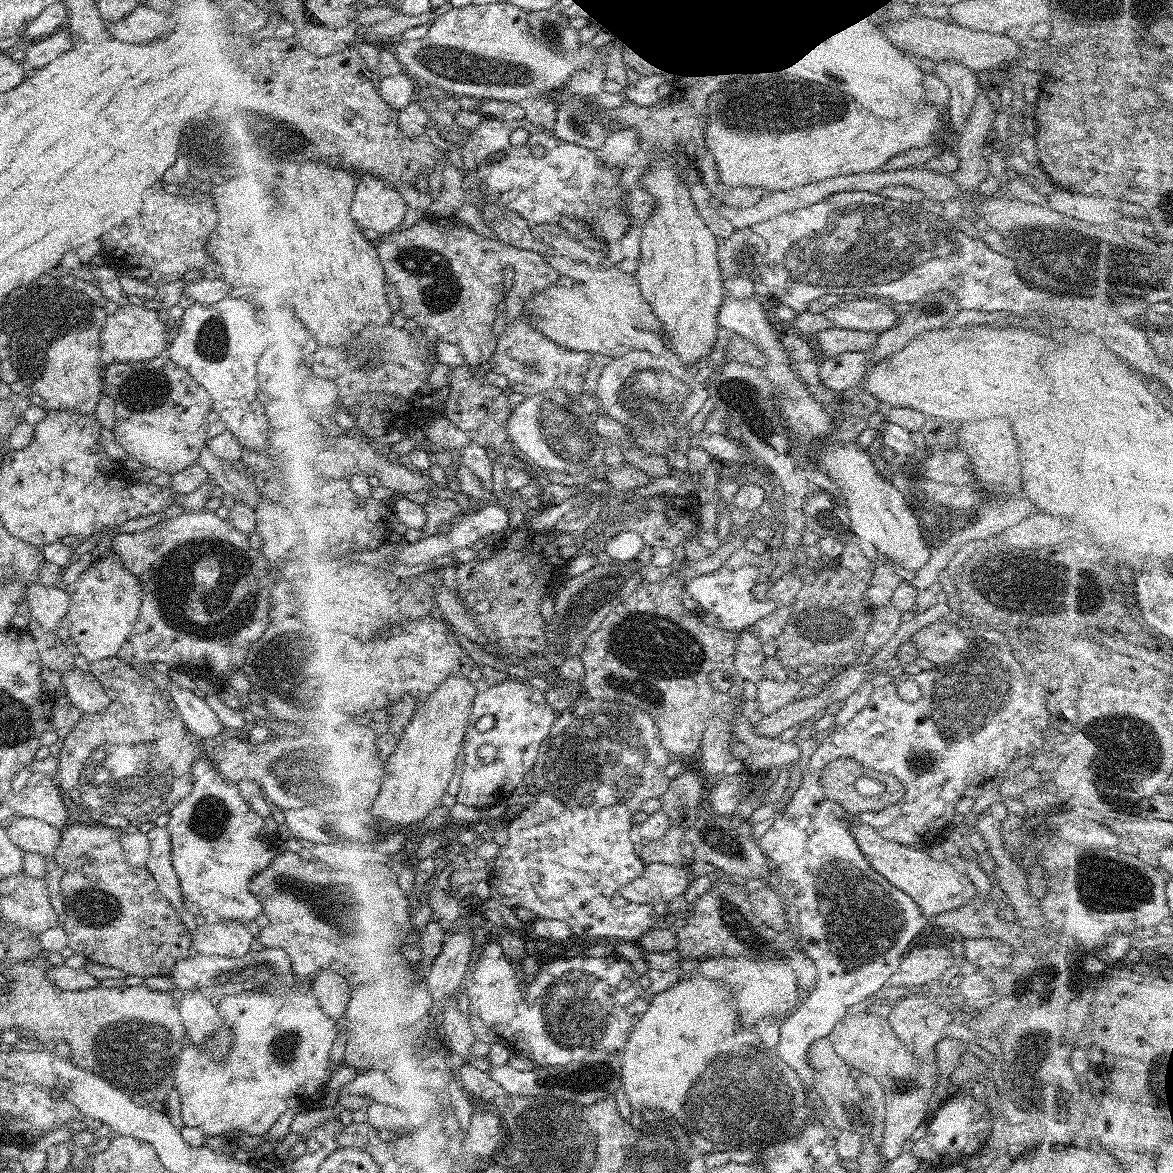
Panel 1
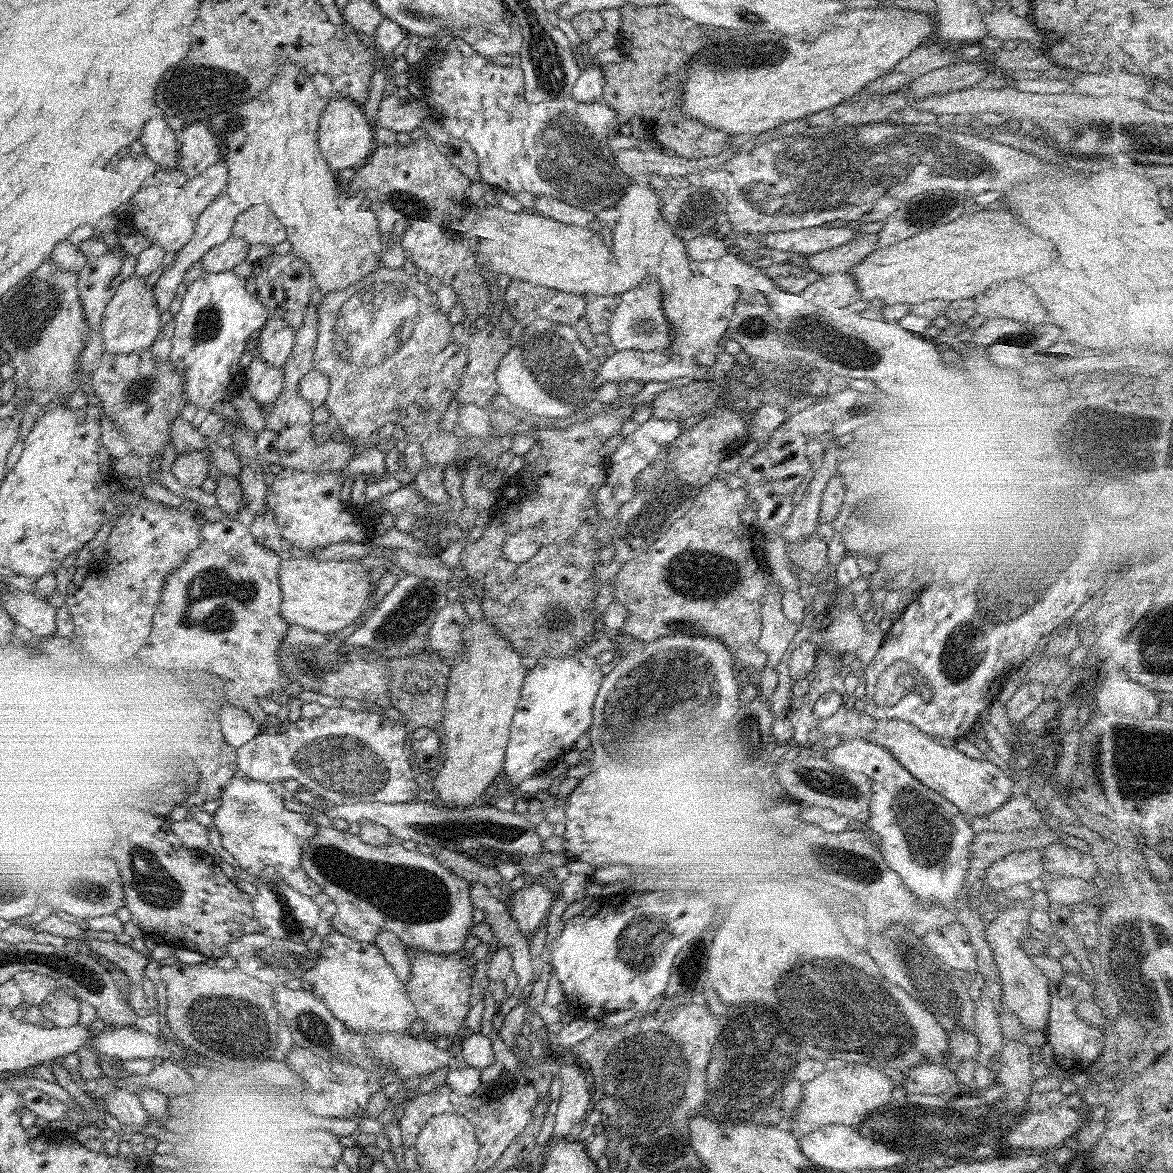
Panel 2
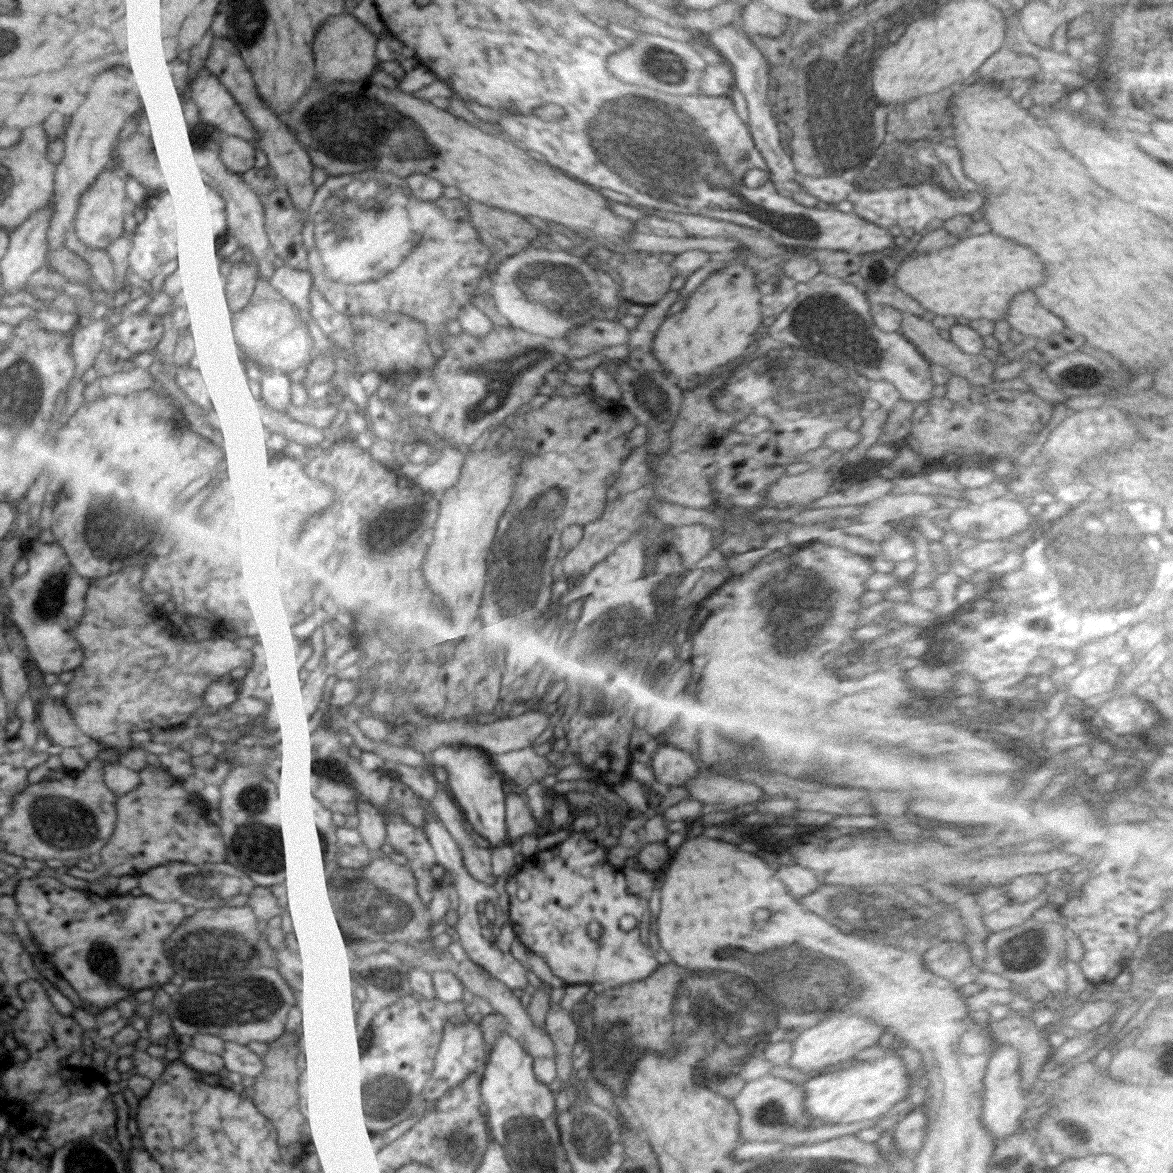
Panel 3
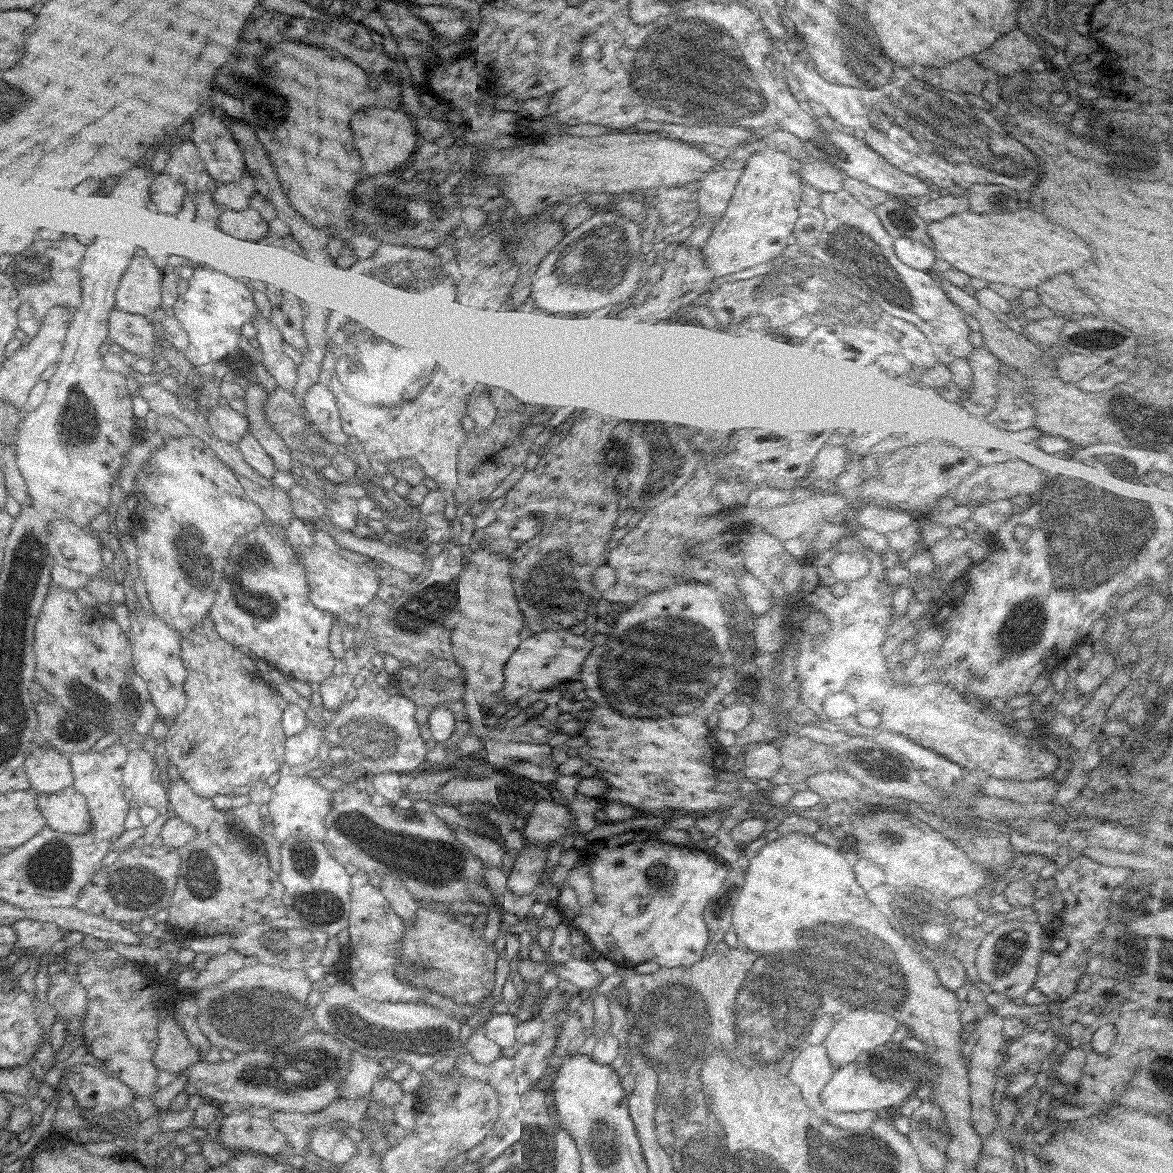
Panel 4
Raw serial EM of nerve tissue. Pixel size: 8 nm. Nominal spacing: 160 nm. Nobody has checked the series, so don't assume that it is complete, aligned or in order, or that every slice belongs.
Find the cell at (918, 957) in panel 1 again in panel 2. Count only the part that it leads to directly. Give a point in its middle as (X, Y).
(1021, 867)

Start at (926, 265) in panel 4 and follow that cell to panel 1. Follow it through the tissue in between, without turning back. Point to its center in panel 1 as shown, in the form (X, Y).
(846, 370)

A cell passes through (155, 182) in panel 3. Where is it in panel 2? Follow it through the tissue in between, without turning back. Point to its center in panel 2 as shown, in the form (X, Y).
(267, 384)

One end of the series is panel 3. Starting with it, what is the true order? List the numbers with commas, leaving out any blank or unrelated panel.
3, 4, 2, 1

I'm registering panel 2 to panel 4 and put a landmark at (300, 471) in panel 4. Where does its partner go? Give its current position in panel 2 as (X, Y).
(268, 478)

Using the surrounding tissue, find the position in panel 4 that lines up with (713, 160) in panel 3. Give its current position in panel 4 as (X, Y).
(741, 62)

